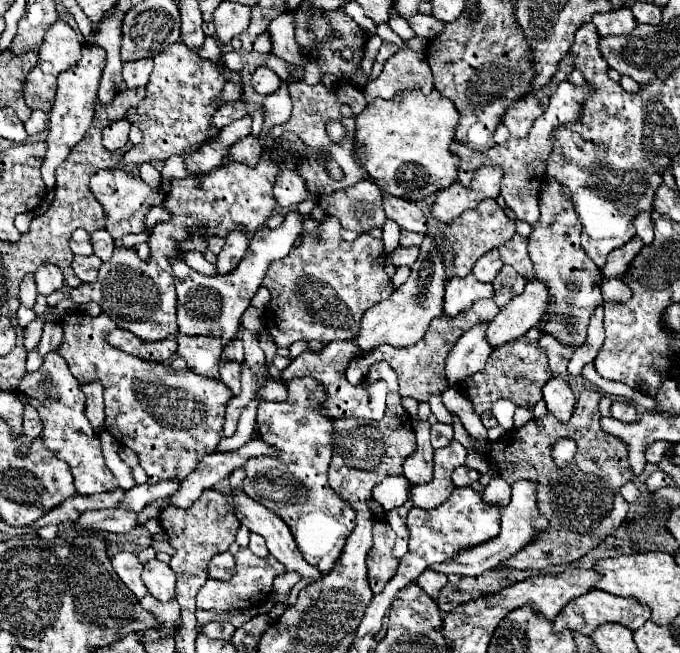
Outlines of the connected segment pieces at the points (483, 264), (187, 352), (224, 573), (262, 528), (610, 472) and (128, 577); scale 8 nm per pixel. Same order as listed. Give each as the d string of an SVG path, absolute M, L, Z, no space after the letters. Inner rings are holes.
M492 249L492 251L488 251L488 255L484 255L476 261L472 273L476 275L478 281L490 283L496 277L496 273L500 271L500 267L502 267L502 259L498 257L498 251Z
M178 337L176 355L182 357L188 363L188 369L192 373L196 373L196 375L204 375L204 377L210 377L210 379L220 379L220 375L218 375L220 353L222 353L222 343L218 339L210 339L210 337Z
M218 553L212 557L210 565L208 565L208 577L210 579L232 579L232 575L236 573L236 559L230 553Z
M232 489L232 495L236 503L236 517L240 521L244 519L242 523L250 531L266 539L266 547L270 555L274 555L286 567L288 573L296 571L302 579L312 579L312 581L322 579L322 573L316 571L316 567L308 567L308 563L304 563L304 557L300 555L288 525L278 515L274 515L272 511L264 509L260 503L246 497L242 489Z
M582 391L574 415L568 423L556 421L552 415L528 421L520 431L506 431L502 439L492 443L492 451L486 455L490 473L480 475L480 485L488 485L496 471L512 485L518 479L536 479L538 483L538 507L550 519L550 527L538 539L528 543L522 551L512 555L504 567L540 571L548 565L574 563L590 549L598 547L608 535L612 535L628 513L628 503L620 495L620 487L634 479L634 471L628 463L626 445L600 429L598 401L602 399L596 391ZM560 437L572 437L578 443L578 457L566 469L556 467L550 457L550 447Z
M118 553L112 557L112 565L118 573L118 577L124 581L124 585L136 595L136 599L142 599L148 589L144 587L142 579L140 579L140 573L142 573L142 563L138 561L138 557L134 553Z

